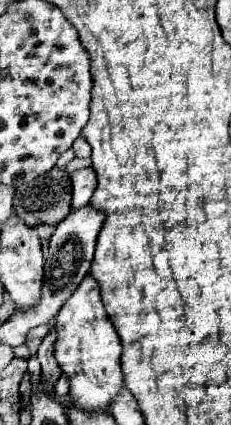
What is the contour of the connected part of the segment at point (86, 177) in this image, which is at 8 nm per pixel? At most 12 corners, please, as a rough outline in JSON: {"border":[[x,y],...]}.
{"border":[[91,167],[69,173],[71,207],[81,209],[95,191]]}

